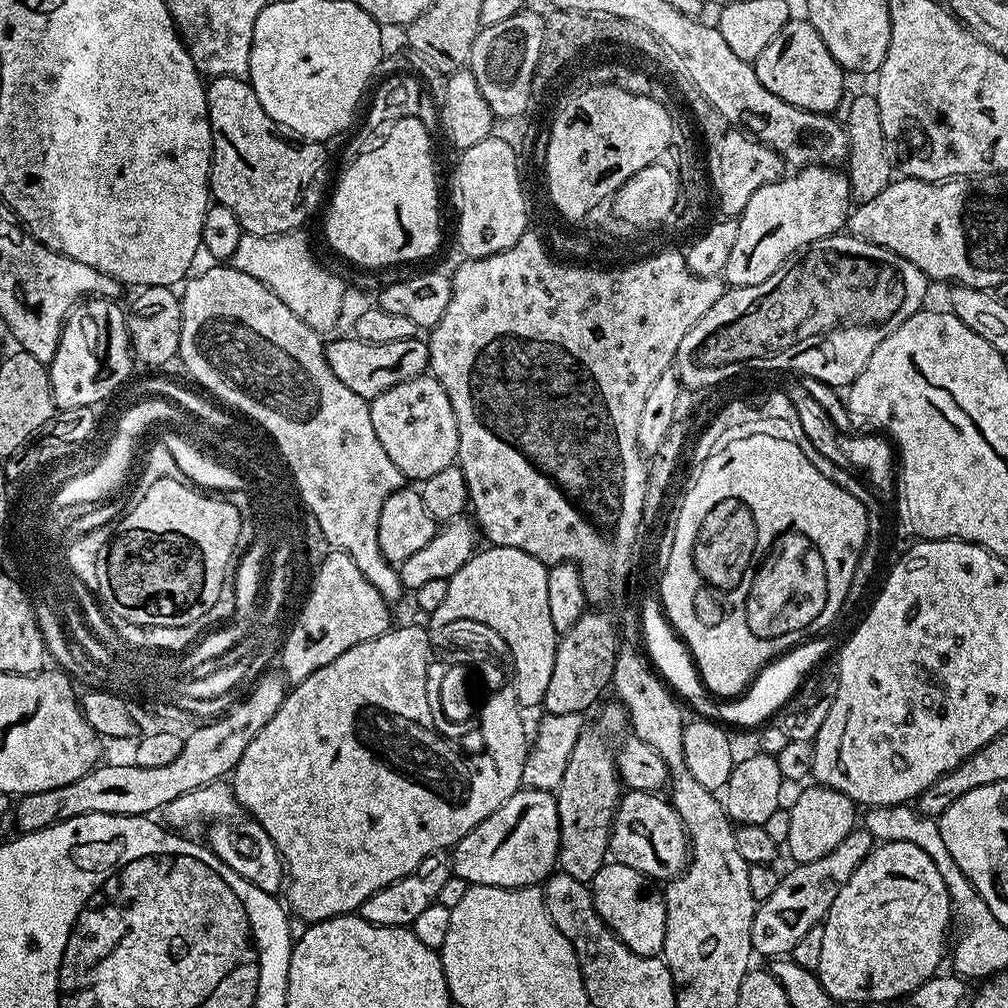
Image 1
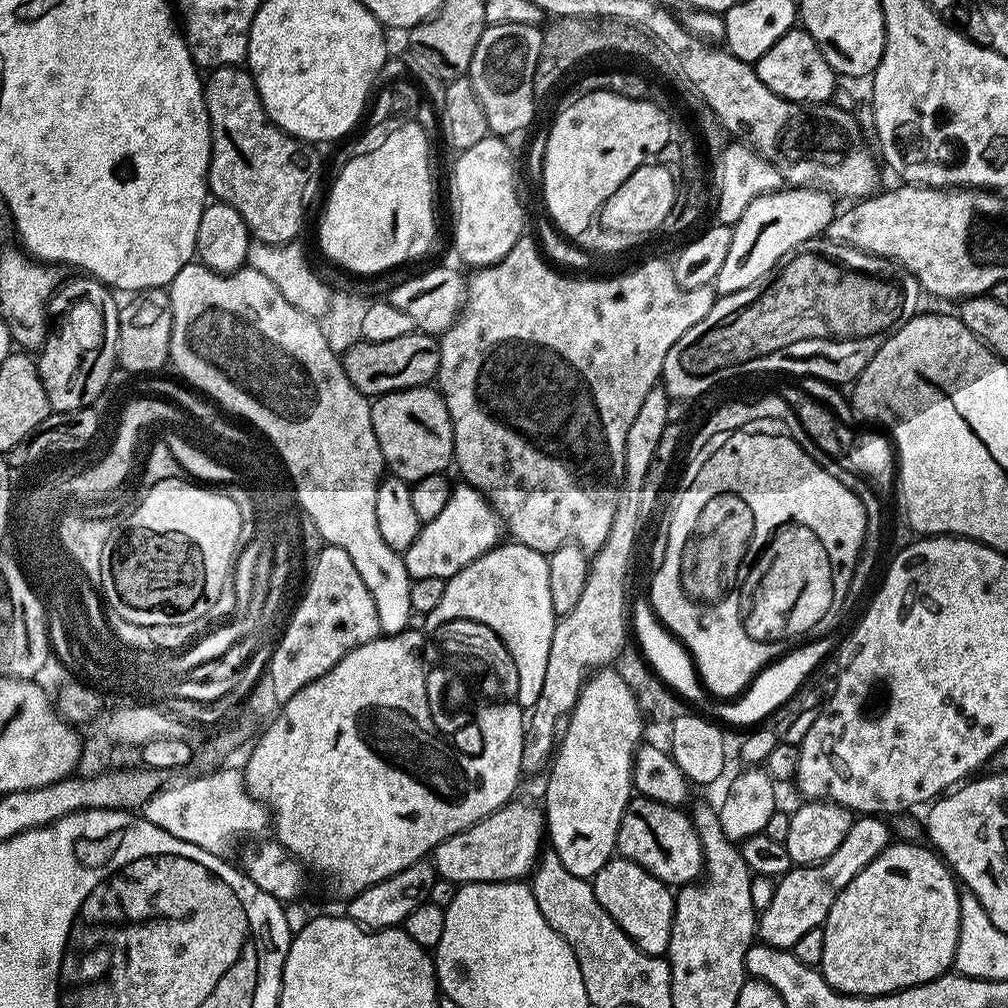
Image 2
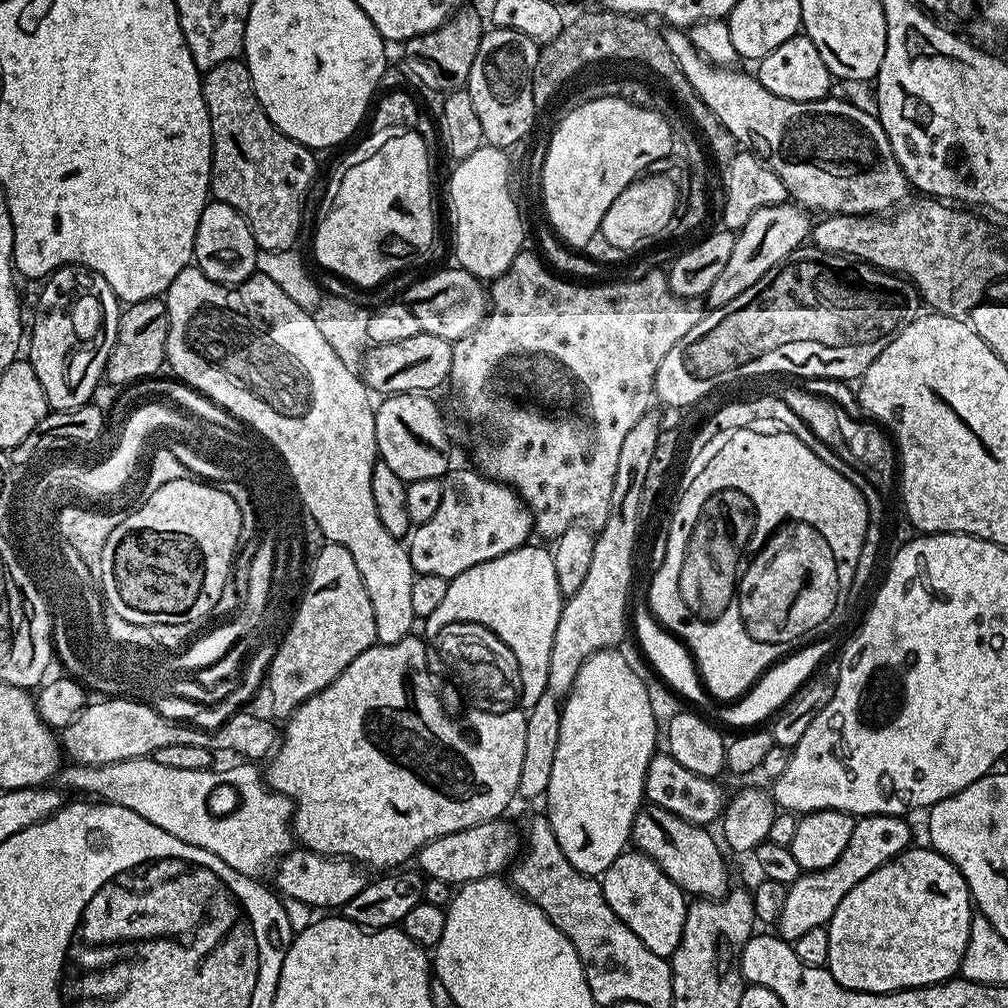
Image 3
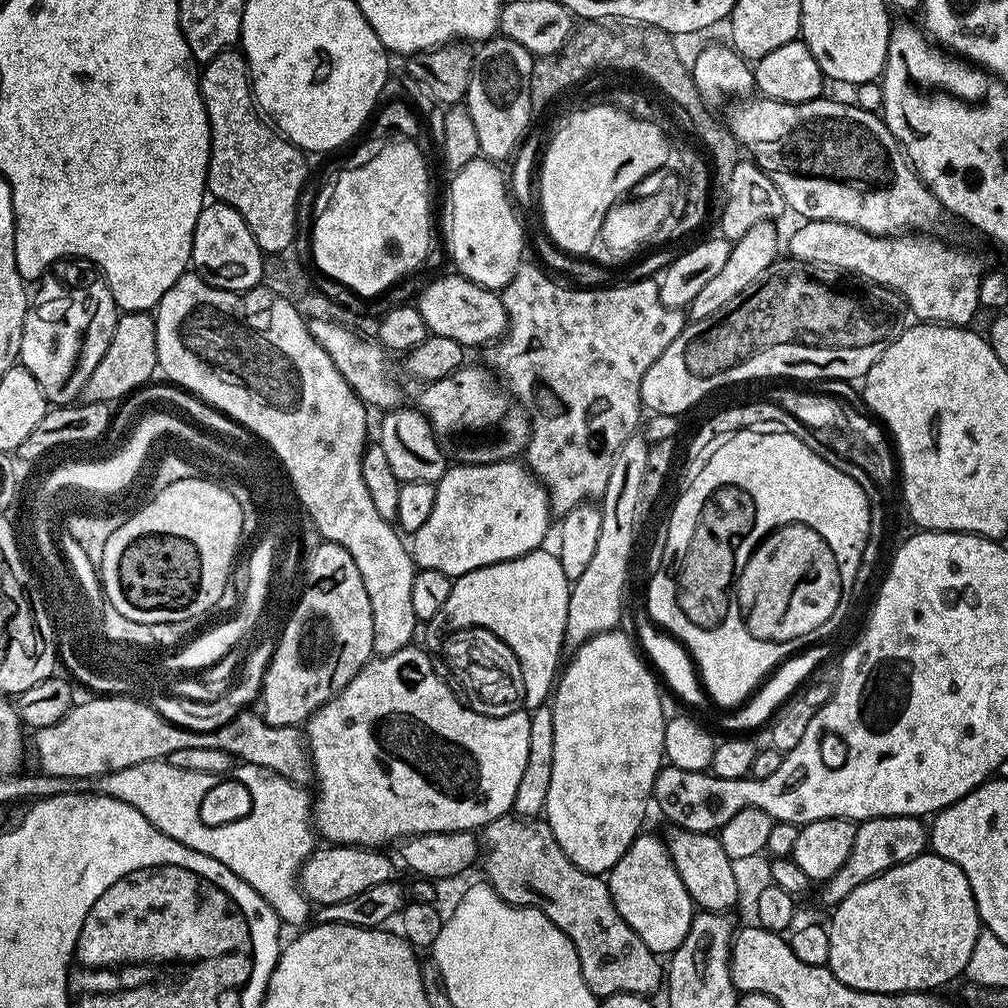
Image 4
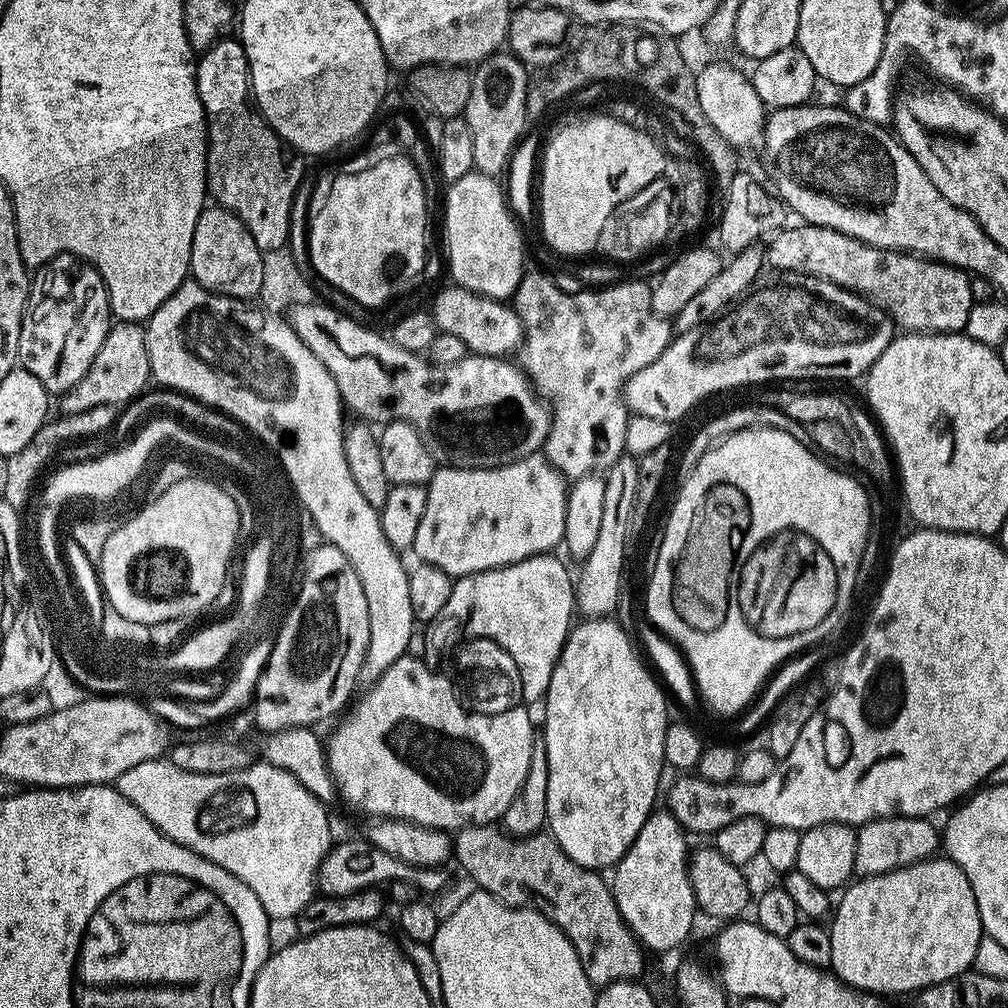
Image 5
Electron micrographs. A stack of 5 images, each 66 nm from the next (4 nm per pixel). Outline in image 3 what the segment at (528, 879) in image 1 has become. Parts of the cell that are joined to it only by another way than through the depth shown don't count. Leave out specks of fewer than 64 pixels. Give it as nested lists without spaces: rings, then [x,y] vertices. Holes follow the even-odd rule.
[[[504,818],[488,820],[473,828],[434,838],[419,850],[419,871],[427,878],[439,878],[441,882],[450,882],[454,886],[503,873],[503,868],[507,869],[522,851],[521,833],[506,821]]]

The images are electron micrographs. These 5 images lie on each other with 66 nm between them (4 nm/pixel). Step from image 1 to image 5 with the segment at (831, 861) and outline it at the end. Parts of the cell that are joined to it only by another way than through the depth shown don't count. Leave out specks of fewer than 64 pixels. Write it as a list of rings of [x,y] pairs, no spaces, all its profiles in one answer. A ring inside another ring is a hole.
[[[884,816],[881,820],[868,820],[859,825],[854,858],[855,875],[863,878],[886,874],[917,864],[919,860],[935,857],[942,844],[942,832],[932,822],[922,816]]]

